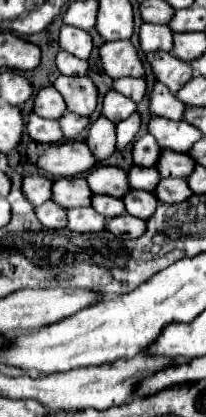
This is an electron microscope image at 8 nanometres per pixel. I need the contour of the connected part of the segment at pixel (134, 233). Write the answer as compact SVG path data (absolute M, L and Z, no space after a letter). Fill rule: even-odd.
M129 213L113 217L107 223L107 231L111 231L119 239L137 239L145 233L145 229L147 229L147 221L141 221Z

